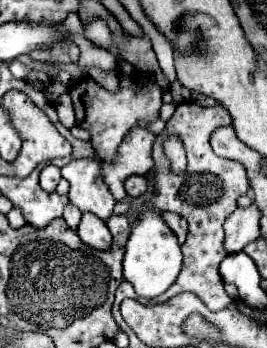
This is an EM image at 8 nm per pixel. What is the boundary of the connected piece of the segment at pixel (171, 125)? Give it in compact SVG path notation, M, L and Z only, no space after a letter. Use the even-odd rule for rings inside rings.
M182 102L176 106L174 116L166 122L164 132L156 136L154 148L152 148L154 180L156 180L156 192L152 196L152 204L154 208L176 212L188 220L188 236L186 236L186 242L182 244L182 254L184 254L182 272L166 294L168 298L172 298L180 292L192 292L210 310L224 310L232 302L218 274L218 266L226 258L222 224L236 210L238 196L244 196L248 192L246 168L240 162L218 158L210 148L210 134L218 126L228 126L228 124L232 124L232 118L228 110L224 110L222 106L202 108L194 102ZM170 134L178 134L182 138L186 154L188 154L188 168L180 176L170 170L168 158L160 156L160 142L164 142ZM192 202L210 202L210 204L198 206Z

